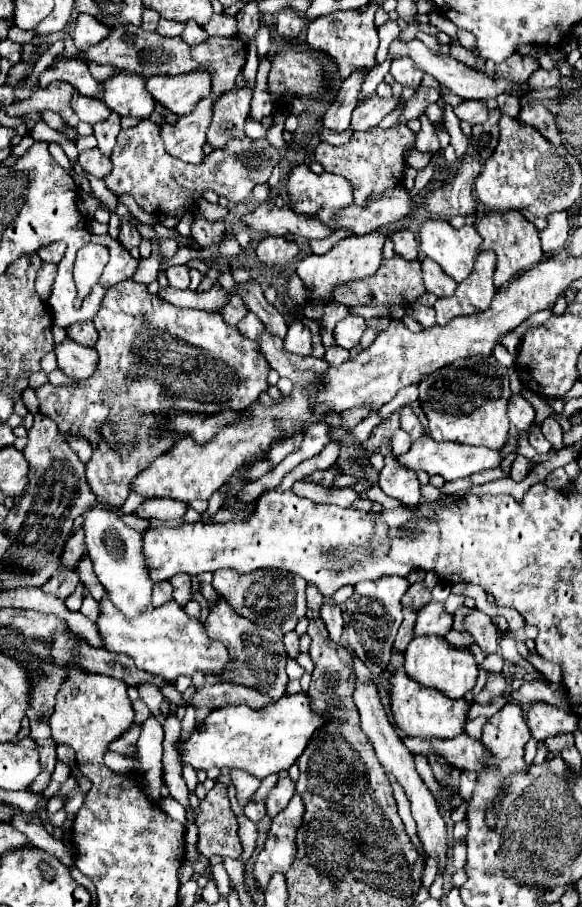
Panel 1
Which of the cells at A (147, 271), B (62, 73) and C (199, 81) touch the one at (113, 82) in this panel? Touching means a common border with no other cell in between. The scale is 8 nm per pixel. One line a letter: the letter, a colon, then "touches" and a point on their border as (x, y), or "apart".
A: apart
B: touches (102, 89)
C: touches (149, 92)

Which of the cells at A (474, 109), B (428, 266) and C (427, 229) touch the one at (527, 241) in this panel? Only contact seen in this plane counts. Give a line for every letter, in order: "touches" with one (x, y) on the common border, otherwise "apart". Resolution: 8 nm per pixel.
A: apart
B: apart
C: touches (481, 238)

